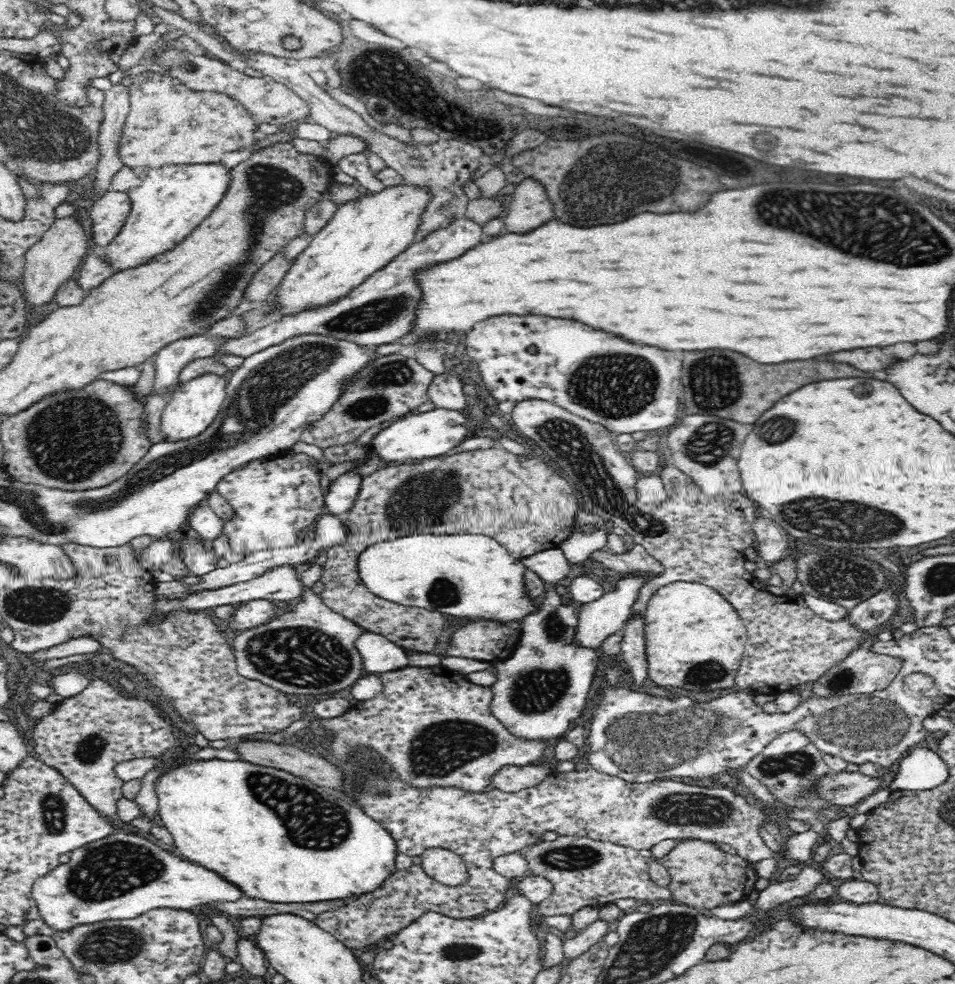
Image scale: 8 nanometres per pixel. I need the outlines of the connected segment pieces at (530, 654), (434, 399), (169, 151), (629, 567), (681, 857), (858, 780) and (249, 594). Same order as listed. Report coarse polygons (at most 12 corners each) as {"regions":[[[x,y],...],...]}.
{"regions":[[[560,548],[520,561],[546,581],[490,709],[519,738],[556,739],[586,708],[601,658],[569,644],[574,575]],[[435,375],[428,388],[436,408],[457,411],[468,402],[462,378]],[[132,76],[115,153],[132,170],[221,164],[258,123],[240,99]],[[640,544],[624,554],[594,551],[590,560],[620,575],[663,572]],[[687,838],[658,861],[672,899],[704,912],[762,884],[753,863]],[[842,772],[818,784],[835,807],[853,808],[874,791],[882,778]],[[279,564],[260,576],[188,600],[153,602],[158,611],[201,611],[256,599],[302,600],[296,566]]]}

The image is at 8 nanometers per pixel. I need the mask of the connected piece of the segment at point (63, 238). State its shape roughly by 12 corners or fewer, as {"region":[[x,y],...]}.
{"region":[[76,216],[28,249],[22,282],[35,309],[54,300],[88,254]]}

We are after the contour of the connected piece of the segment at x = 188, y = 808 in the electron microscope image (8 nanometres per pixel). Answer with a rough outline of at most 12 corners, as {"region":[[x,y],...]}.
{"region":[[240,760],[166,770],[157,821],[246,898],[397,871],[360,808]]}

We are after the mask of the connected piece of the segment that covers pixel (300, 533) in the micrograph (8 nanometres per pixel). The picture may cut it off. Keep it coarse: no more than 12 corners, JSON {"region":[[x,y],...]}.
{"region":[[284,450],[215,490],[232,552],[286,549],[324,514],[324,465]]}

